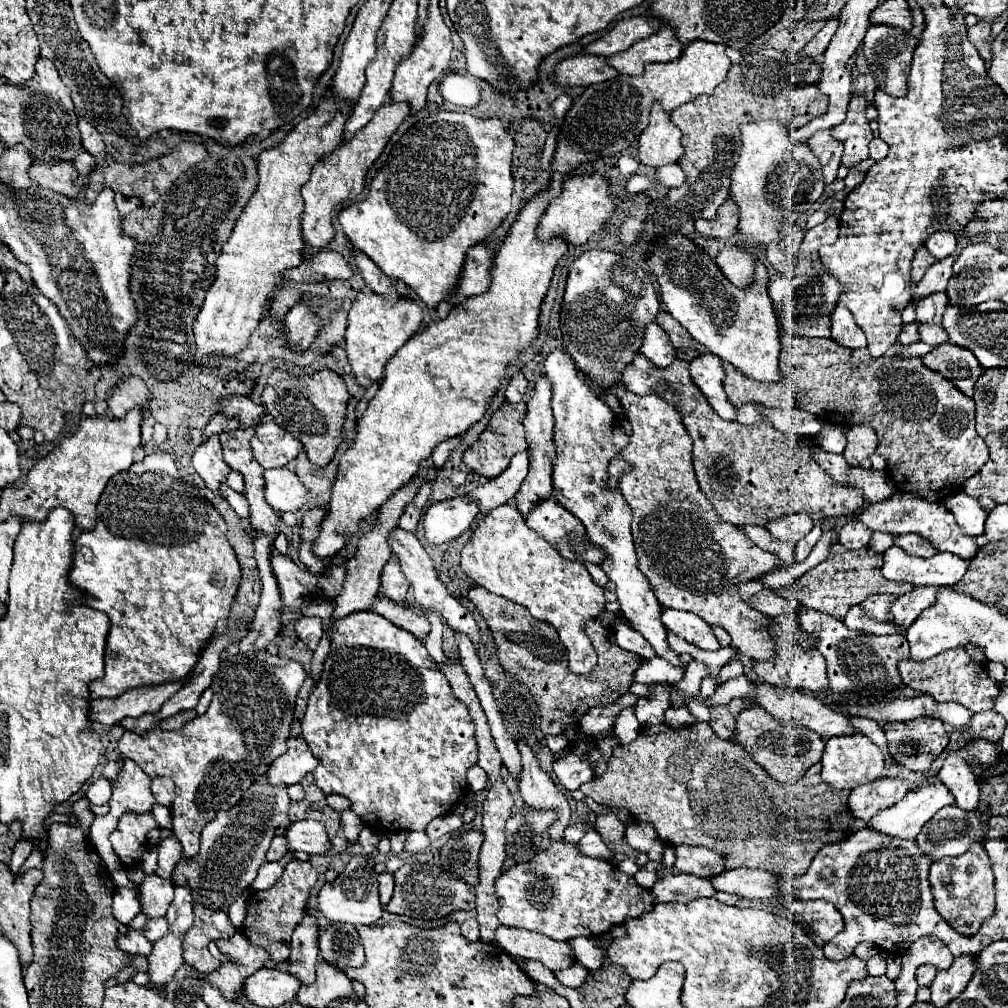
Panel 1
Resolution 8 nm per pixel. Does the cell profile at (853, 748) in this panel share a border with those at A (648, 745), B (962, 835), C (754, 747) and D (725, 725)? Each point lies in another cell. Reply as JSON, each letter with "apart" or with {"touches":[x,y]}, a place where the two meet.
{"A":{"touches":[828,783]},"B":"apart","C":{"touches":[823,751]},"D":"apart"}

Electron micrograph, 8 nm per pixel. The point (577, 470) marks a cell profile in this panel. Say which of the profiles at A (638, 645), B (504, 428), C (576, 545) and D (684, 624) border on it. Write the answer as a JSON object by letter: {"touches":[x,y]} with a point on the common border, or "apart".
{"A":{"touches":[645,638]},"B":"apart","C":{"touches":[582,524]},"D":{"touches":[661,621]}}

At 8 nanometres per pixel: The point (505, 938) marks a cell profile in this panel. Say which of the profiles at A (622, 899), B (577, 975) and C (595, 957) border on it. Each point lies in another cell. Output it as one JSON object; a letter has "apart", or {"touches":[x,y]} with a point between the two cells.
{"A":{"touches":[533,931]},"B":{"touches":[566,967]},"C":{"touches":[570,950]}}

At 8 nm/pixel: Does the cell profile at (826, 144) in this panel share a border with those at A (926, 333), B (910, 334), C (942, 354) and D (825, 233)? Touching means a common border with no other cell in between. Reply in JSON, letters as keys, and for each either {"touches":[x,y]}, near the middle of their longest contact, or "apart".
{"A":"apart","B":"apart","C":"apart","D":"apart"}

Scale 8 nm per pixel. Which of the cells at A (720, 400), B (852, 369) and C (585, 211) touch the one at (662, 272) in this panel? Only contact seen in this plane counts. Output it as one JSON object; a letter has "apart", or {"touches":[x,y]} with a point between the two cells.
{"A":{"touches":[716,355]},"B":{"touches":[778,362]},"C":"apart"}

